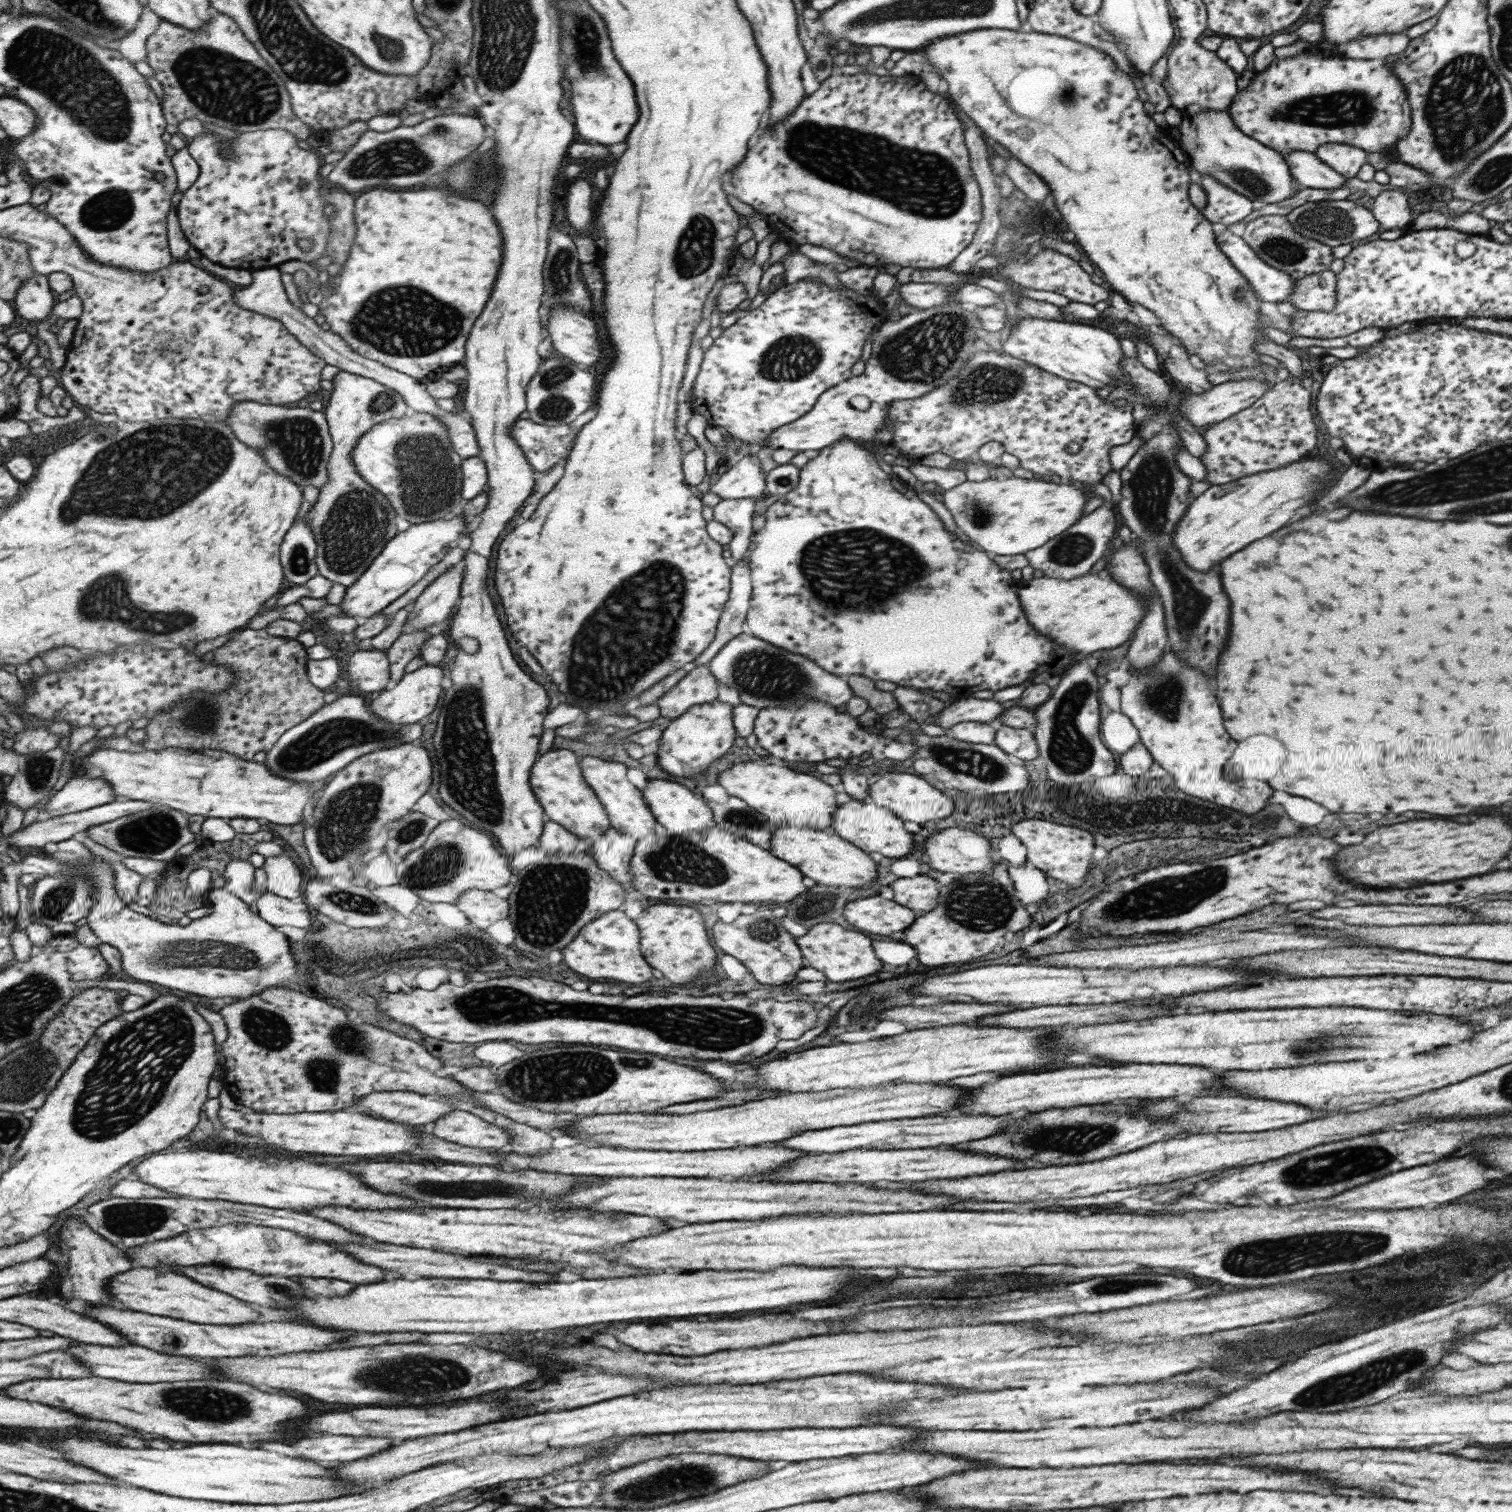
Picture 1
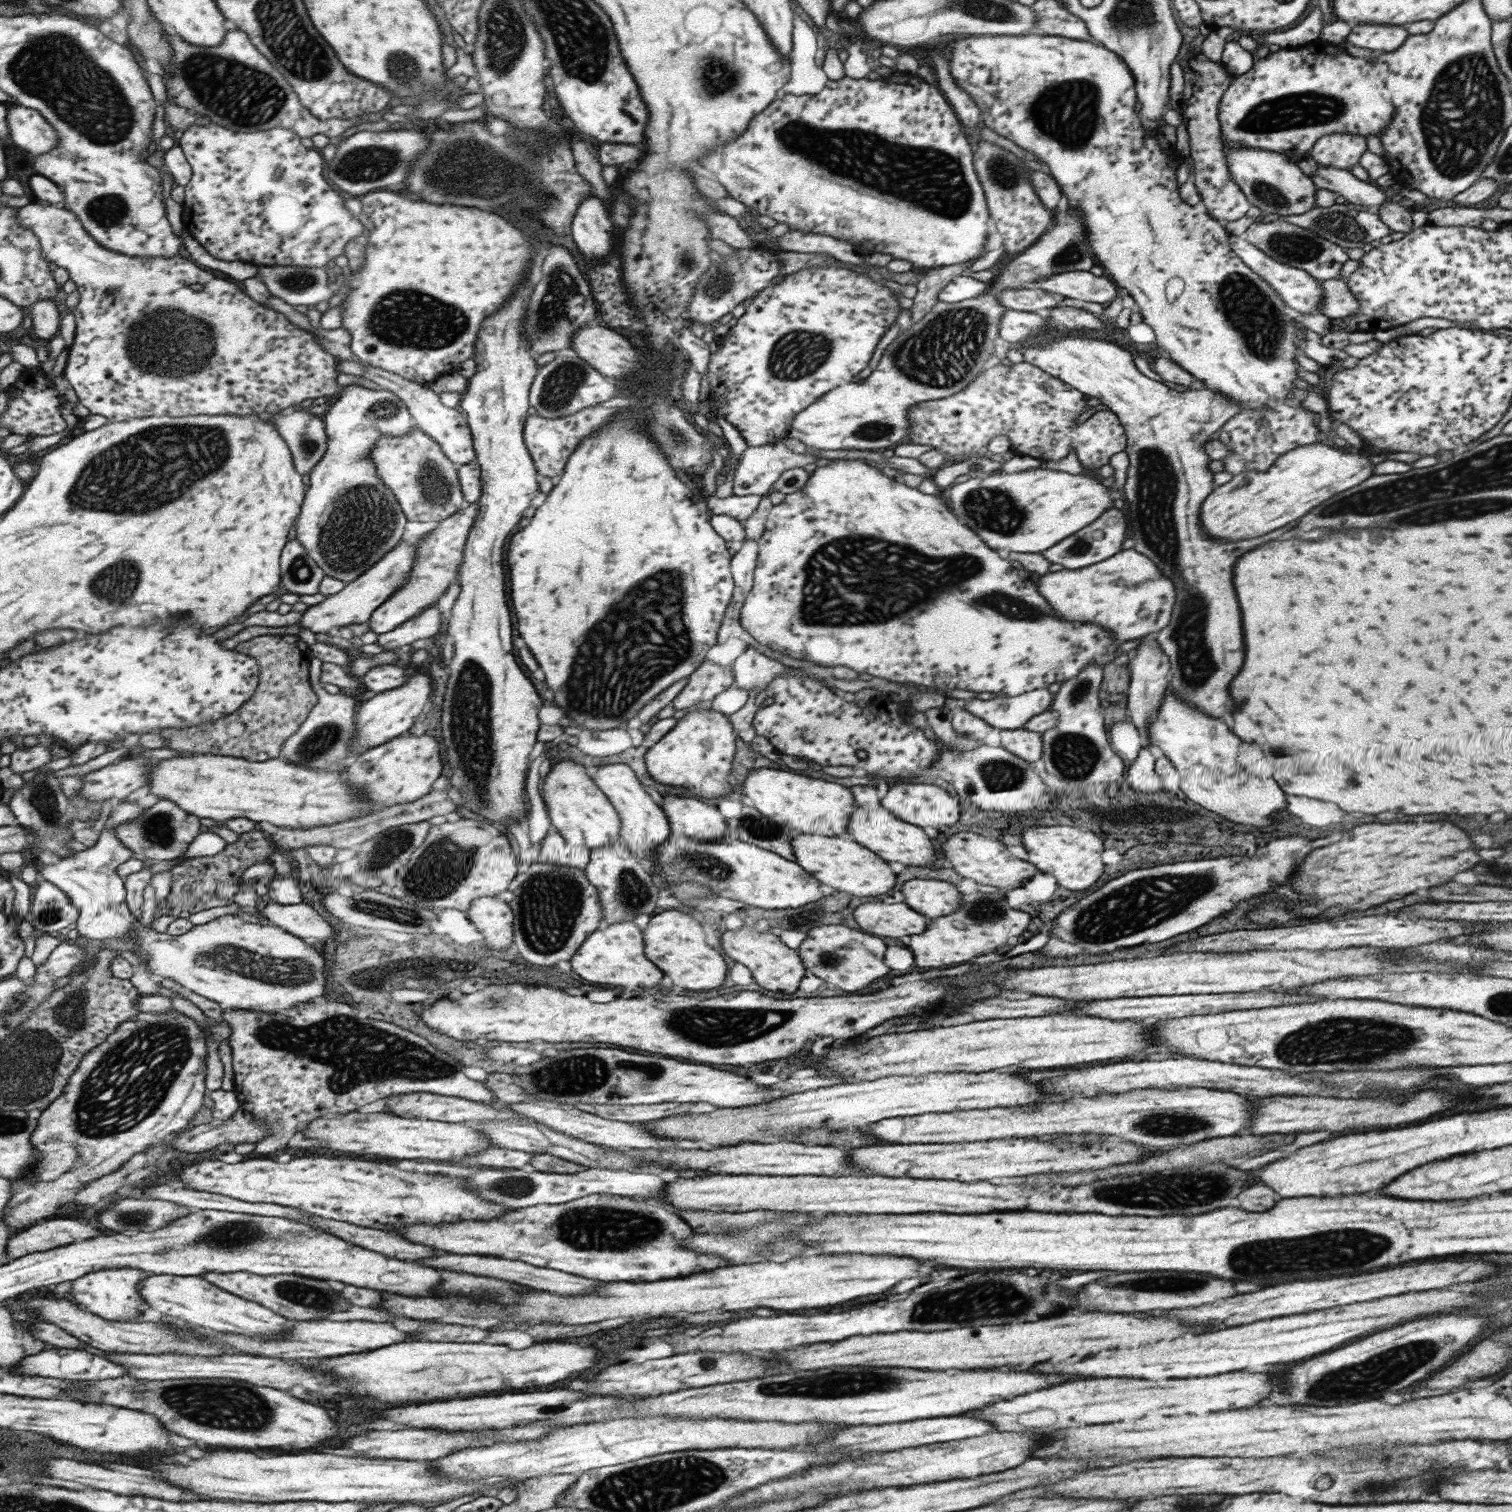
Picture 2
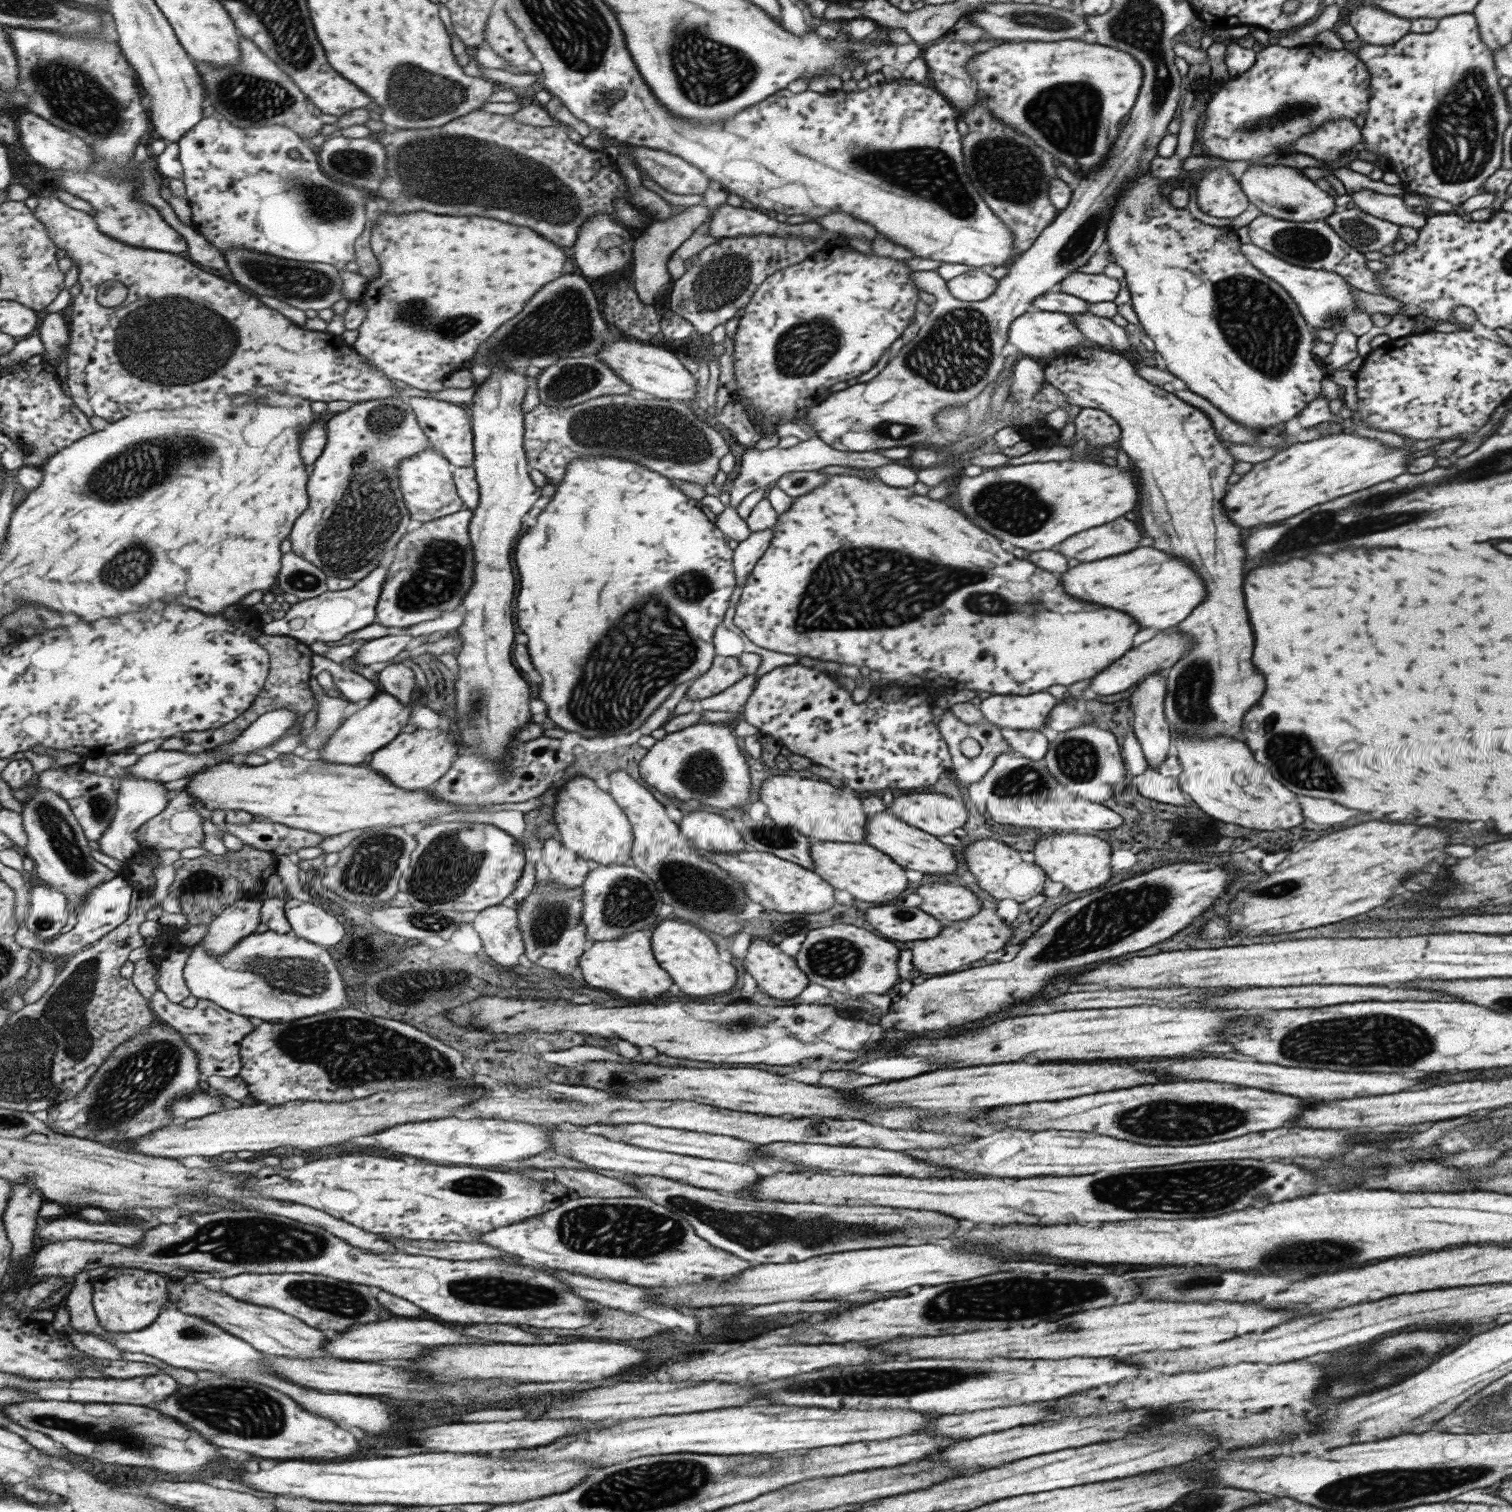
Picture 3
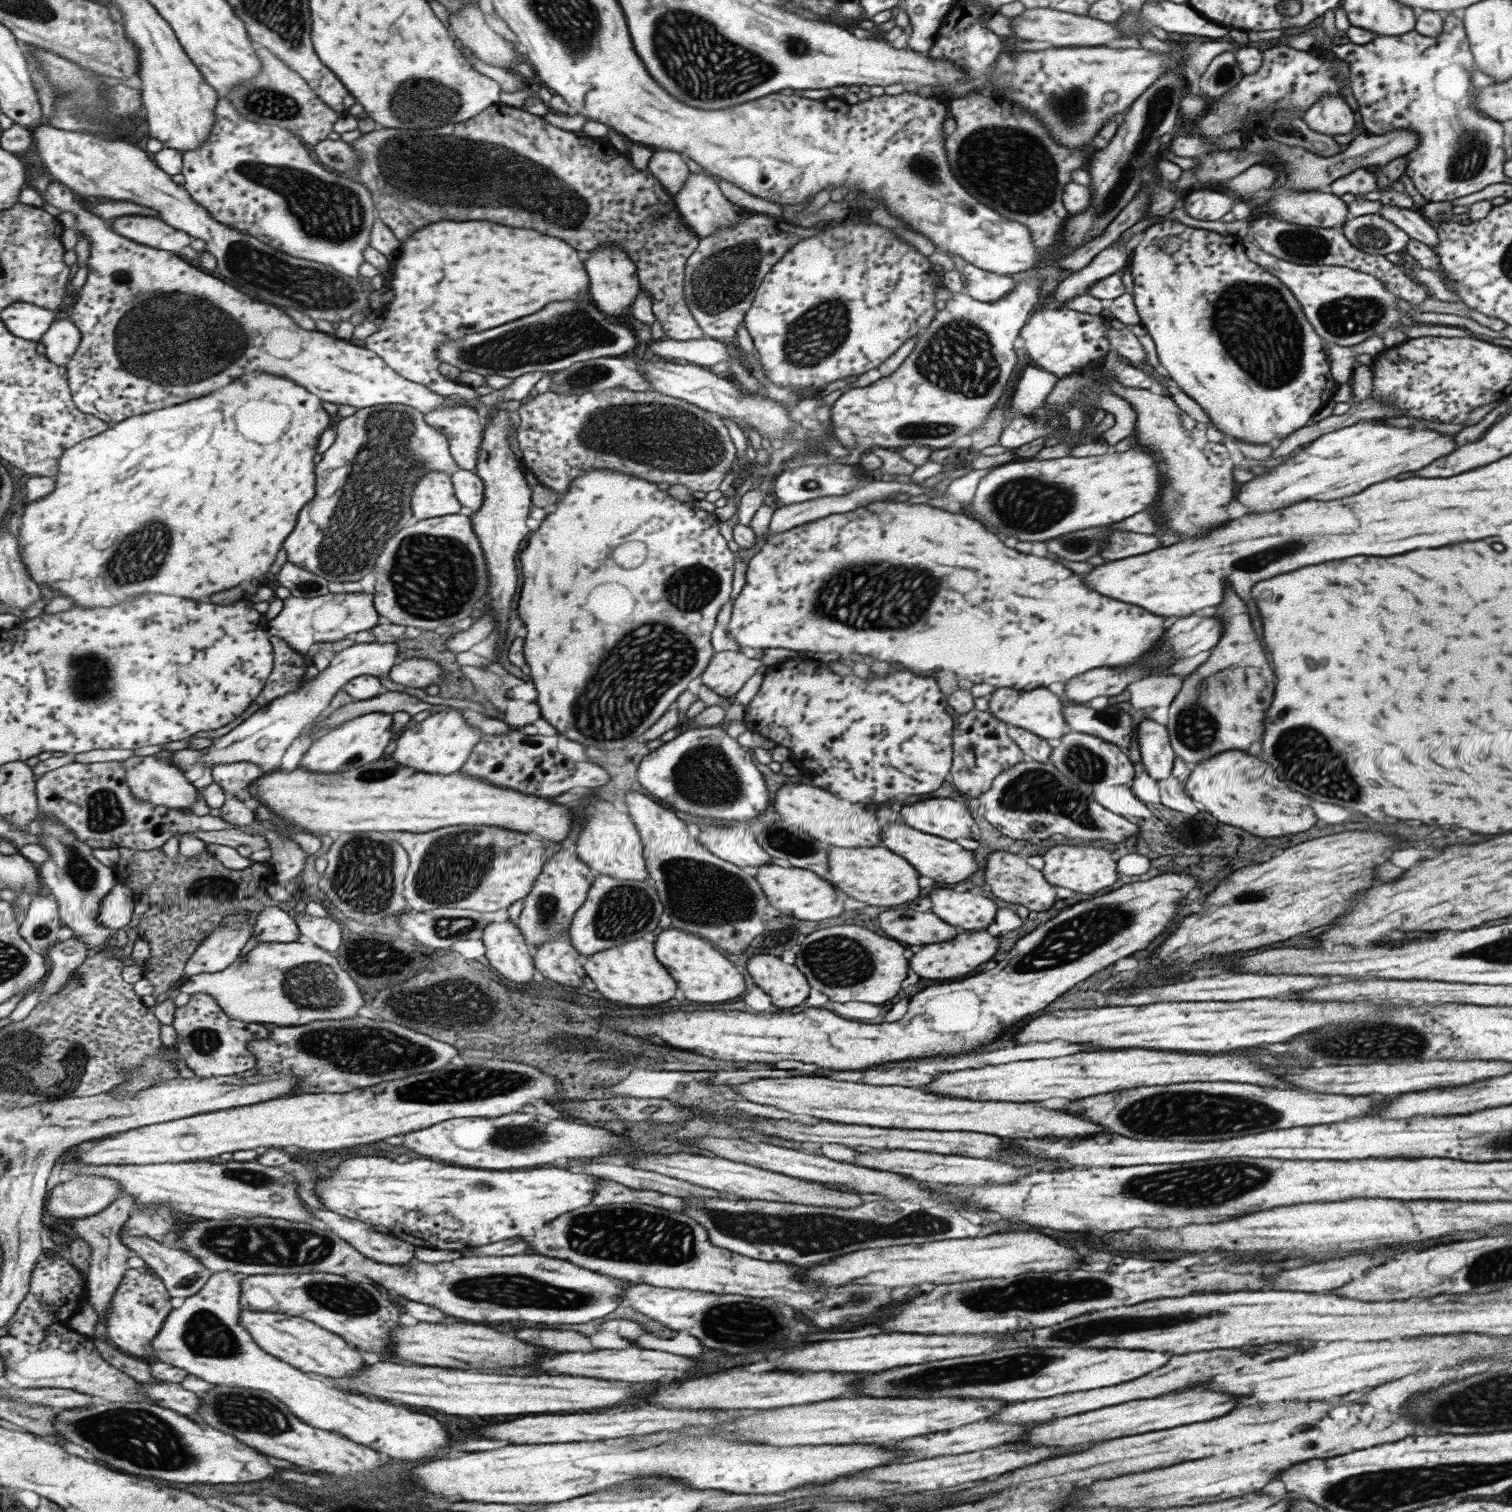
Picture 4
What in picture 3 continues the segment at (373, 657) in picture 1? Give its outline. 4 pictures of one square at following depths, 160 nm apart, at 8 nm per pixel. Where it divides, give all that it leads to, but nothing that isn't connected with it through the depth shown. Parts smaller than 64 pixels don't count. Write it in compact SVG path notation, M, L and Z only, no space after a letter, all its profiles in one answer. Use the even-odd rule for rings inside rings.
M407 663L389 664L379 668L377 684L381 691L393 694L402 704L409 702L411 689L414 688L413 671Z

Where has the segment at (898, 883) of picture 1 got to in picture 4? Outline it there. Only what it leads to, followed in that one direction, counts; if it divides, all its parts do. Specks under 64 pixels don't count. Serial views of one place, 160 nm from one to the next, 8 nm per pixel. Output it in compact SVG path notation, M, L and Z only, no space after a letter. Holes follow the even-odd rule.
M931 890L931 912L951 926L965 930L987 928L997 912L997 905L979 892L955 892L954 890Z

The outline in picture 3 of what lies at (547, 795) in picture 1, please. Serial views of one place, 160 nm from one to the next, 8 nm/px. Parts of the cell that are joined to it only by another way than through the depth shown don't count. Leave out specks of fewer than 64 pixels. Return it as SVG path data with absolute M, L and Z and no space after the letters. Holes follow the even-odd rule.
M573 776L558 787L553 806L553 820L559 841L577 855L596 865L631 866L630 850L633 840L630 822L611 799L604 787L598 788L593 780Z

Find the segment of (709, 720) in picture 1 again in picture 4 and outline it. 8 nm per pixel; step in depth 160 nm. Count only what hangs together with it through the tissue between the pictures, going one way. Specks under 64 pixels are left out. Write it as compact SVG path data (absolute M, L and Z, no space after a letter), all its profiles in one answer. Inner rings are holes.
M723 726L699 727L697 729L680 732L673 740L665 742L659 748L649 751L643 756L636 769L636 778L645 793L652 799L671 804L677 810L695 814L695 816L711 816L723 820L744 820L762 815L767 804L769 794L761 773L753 764L751 751L742 748L726 734Z

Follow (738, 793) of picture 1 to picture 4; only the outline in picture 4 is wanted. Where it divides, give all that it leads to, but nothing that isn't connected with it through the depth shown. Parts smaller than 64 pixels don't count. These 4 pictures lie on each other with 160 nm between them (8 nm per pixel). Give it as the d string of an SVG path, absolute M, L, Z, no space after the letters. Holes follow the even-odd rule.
M815 783L805 786L781 785L773 796L773 808L785 826L800 829L829 847L863 848L880 846L880 829L870 808L831 796Z

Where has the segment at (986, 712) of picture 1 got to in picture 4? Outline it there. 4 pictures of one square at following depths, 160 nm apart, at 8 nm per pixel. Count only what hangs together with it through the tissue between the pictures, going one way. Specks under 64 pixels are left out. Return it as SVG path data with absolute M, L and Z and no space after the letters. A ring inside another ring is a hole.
M1012 688L996 689L988 698L988 711L997 720L1002 720L1004 724L1031 732L1031 734L1035 734L1038 738L1051 744L1056 743L1065 734L1071 732L1064 721L1059 697L1051 694L1045 688L1034 688L1030 691L1019 691Z

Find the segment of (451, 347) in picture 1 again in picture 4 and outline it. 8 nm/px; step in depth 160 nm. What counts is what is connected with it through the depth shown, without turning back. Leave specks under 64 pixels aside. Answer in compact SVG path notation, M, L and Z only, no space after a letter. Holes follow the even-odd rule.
M467 220L467 222L439 222L439 224L431 224L431 228L423 228L423 232L415 232L415 236L411 236L411 240L403 240L399 244L399 254L395 256L395 272L393 276L387 280L385 287L389 288L393 292L393 300L383 305L383 324L377 332L374 332L371 336L363 338L364 347L376 352L383 362L387 364L390 368L395 369L395 373L399 376L405 378L407 381L413 381L415 384L421 384L425 386L428 390L431 390L434 394L439 394L441 397L457 397L463 398L466 404L471 404L479 416L479 422L483 424L484 427L487 426L490 420L488 415L491 410L487 408L484 404L481 404L475 397L479 396L475 393L474 389L461 384L457 381L448 380L443 377L438 371L437 366L441 364L441 360L438 358L438 353L436 348L443 342L447 342L447 332L449 332L449 338L461 338L463 334L473 334L473 332L481 332L481 330L489 330L489 328L499 327L509 320L517 320L521 316L527 316L527 314L533 314L535 310L543 308L543 304L547 302L557 302L557 300L583 300L587 298L587 276L585 276L585 270L583 270L583 264L581 260L577 258L577 252L571 250L571 246L567 246L565 242L561 240L555 240L551 236L543 236L539 232L533 232L533 230L525 230L525 228L507 228L507 226L501 226L501 224L495 224L495 222L475 222L475 220Z

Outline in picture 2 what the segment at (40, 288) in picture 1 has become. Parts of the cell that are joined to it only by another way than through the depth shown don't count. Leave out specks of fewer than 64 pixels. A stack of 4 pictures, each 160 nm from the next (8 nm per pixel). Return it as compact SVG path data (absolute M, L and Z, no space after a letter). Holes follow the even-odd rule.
M53 299L39 300L30 307L29 325L46 342L59 334L61 312L57 308L57 302L58 300Z

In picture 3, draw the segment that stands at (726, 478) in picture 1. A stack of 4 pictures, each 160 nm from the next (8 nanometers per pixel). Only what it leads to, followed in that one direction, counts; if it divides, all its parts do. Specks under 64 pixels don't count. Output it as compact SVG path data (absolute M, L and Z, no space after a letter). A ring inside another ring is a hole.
M812 436L805 440L799 441L797 445L789 448L772 447L766 450L758 450L754 447L745 449L739 460L739 473L733 480L733 487L730 490L730 503L731 506L736 508L739 501L750 492L773 486L774 482L786 472L799 472L799 471L818 471L824 466L844 466L853 468L875 468L876 466L885 466L886 464L898 463L908 466L907 460L893 460L891 458L883 457L880 451L869 451L867 454L864 452L847 452L845 450L835 450L827 446L822 440L816 436Z

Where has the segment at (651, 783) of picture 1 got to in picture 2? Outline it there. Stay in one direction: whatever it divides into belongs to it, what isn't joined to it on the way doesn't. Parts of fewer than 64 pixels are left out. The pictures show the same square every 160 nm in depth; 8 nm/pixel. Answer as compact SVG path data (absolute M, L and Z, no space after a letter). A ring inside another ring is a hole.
M680 794L663 795L660 806L673 833L698 840L725 839L726 824L715 804L700 798L683 798Z

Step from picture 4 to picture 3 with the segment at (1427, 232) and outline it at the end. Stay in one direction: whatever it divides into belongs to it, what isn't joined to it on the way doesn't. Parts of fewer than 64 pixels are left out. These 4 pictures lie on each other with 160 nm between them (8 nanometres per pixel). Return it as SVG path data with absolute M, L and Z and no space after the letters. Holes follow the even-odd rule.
M1361 189L1348 194L1355 204L1355 207L1363 212L1374 216L1375 218L1386 220L1387 222L1396 224L1397 226L1410 226L1417 232L1426 223L1426 217L1413 213L1408 207L1403 204L1402 197L1397 195L1383 195L1369 189Z

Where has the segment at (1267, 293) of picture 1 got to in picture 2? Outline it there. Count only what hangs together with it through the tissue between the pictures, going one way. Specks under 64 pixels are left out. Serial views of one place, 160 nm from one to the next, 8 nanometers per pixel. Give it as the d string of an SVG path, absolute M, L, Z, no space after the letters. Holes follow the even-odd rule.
M1229 234L1227 242L1231 251L1236 254L1247 268L1255 272L1259 279L1263 279L1277 293L1283 304L1299 314L1319 314L1318 306L1322 303L1322 288L1320 288L1319 281L1309 276L1308 272L1272 260L1261 250L1249 244L1243 236Z

